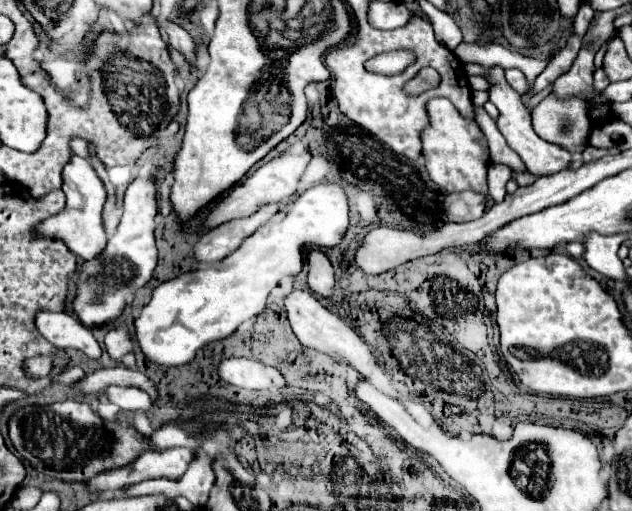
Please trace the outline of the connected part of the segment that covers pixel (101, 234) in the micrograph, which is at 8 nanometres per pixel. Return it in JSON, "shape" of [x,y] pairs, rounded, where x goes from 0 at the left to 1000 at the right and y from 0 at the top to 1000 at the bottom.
{"shape":[[[116,305],[112,317],[100,329],[100,376],[106,384],[106,403],[97,411],[97,419],[68,431],[55,446],[55,458],[74,466],[93,466],[97,474],[103,474],[103,481],[109,481],[109,489],[119,501],[125,501],[128,509],[144,509],[157,501],[169,477],[169,458],[160,434],[160,407],[169,391],[166,360],[153,344],[141,313]]]}

